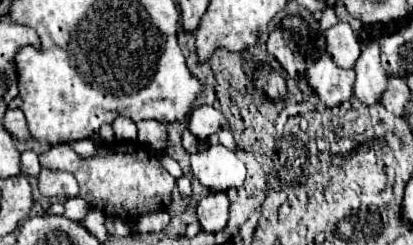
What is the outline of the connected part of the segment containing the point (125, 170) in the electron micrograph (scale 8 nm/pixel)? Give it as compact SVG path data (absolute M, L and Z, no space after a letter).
M68 144L52 146L40 154L40 166L74 174L80 184L80 198L106 216L122 218L126 224L136 222L144 214L166 210L172 200L172 190L176 188L176 178L162 168L160 160L136 144L118 144L118 152L102 146L94 158L80 158Z

